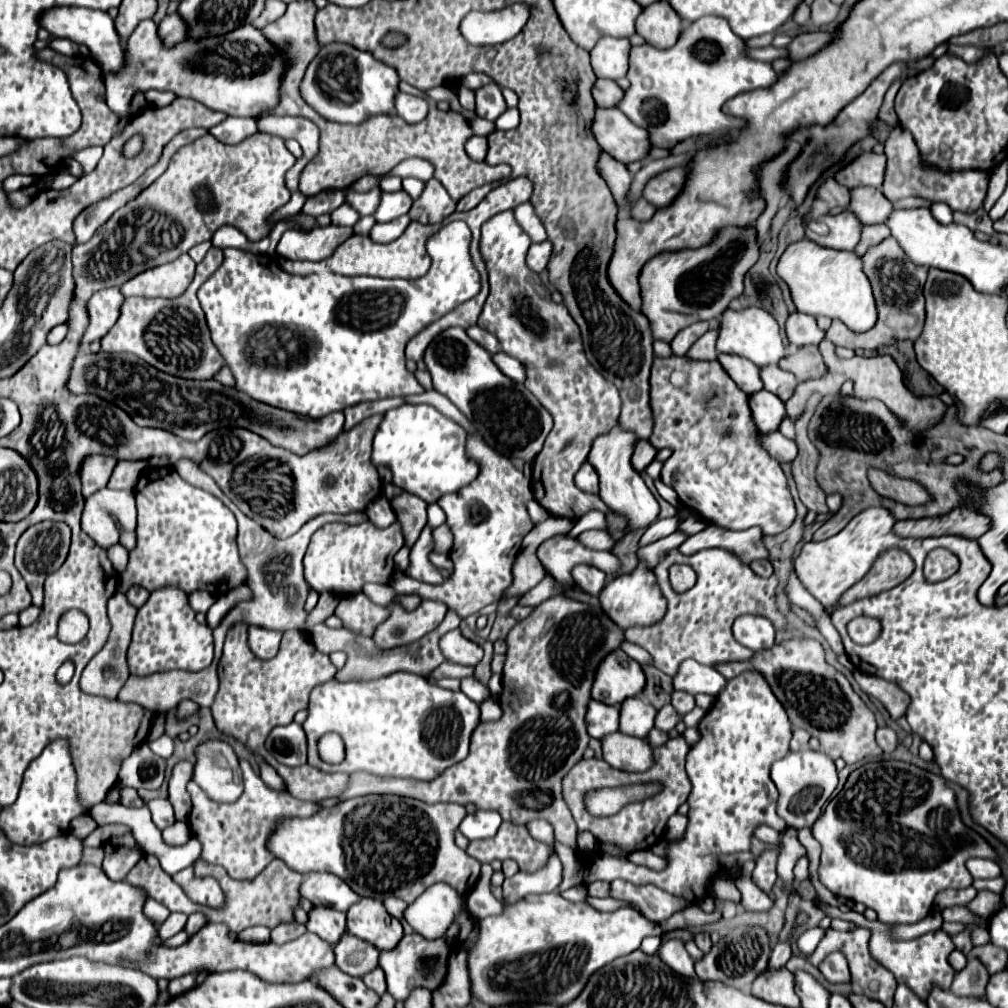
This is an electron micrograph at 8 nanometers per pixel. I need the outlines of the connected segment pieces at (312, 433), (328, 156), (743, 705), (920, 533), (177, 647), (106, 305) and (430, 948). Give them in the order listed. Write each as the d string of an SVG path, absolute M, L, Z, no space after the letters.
M100 351L90 355L78 355L72 365L68 389L72 393L96 393L98 397L124 409L136 425L166 429L182 437L184 441L198 441L208 431L218 429L220 421L224 421L222 425L242 427L250 429L252 433L258 433L274 447L282 447L296 455L306 455L330 445L342 433L344 425L342 413L330 413L322 419L298 417L296 413L254 401L236 387L224 387L214 379L192 381L162 373L130 353L114 355Z
M432 105L426 119L416 125L408 125L398 115L374 115L366 119L364 125L344 125L325 118L323 123L324 125L318 125L320 153L306 165L300 177L300 191L306 197L312 197L326 189L348 187L364 175L384 175L410 157L428 159L436 169L434 177L444 185L454 201L458 201L476 187L506 179L510 175L508 165L490 167L488 163L472 161L464 151L466 139L472 137L468 121L460 113L438 111L436 105Z
M742 673L730 679L726 689L716 697L714 707L700 721L700 735L702 739L686 757L686 773L692 781L688 829L680 843L666 845L666 867L662 871L650 871L628 859L596 855L586 865L586 883L612 883L614 879L626 879L634 885L652 883L688 903L700 903L708 897L710 883L722 871L722 855L750 851L754 831L760 825L778 831L786 829L786 821L776 813L778 789L770 779L770 767L788 753L792 725L764 677L758 673Z
M966 507L954 509L942 517L928 519L908 519L896 521L894 533L902 537L938 537L938 535L960 535L966 539L978 539L990 525L990 517L970 511Z
M166 585L150 593L150 599L138 609L132 643L128 649L130 673L148 675L156 671L202 671L214 661L214 641L212 629L196 621L196 611L190 609L188 593Z
M118 287L102 289L102 291L92 295L92 299L88 301L90 325L84 333L82 343L92 343L96 339L102 339L108 333L108 329L116 325L118 313L120 313L120 307L122 307L124 299L126 297L122 297Z
M418 933L412 935L404 935L402 941L398 943L396 949L392 951L382 951L380 953L380 967L386 973L386 983L388 983L388 993L404 1003L410 993L416 987L424 987L428 991L438 989L444 981L446 981L446 973L448 973L448 957L450 957L450 945L446 943L446 939L424 939Z

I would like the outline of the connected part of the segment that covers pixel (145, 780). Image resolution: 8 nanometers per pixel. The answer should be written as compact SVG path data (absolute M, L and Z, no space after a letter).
M142 743L122 763L118 785L134 789L158 789L164 781L164 771L166 759L154 755L148 745Z

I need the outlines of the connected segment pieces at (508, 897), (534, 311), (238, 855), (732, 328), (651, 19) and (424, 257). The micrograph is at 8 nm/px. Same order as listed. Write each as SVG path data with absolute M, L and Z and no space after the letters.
M550 857L540 871L536 873L518 871L514 877L506 879L502 885L504 901L516 903L530 893L552 893L558 889L560 883L562 883L562 863L558 857Z
M502 211L496 217L492 217L490 221L484 223L482 227L482 241L480 241L480 251L482 257L486 259L486 267L488 267L488 277L490 277L490 297L486 299L486 305L480 313L478 325L488 329L490 333L494 333L500 341L500 347L504 353L516 357L524 367L526 367L526 389L542 403L544 409L548 409L548 413L554 417L554 427L550 431L550 435L546 437L544 449L538 453L538 457L534 459L534 479L532 479L532 491L534 491L534 499L554 517L566 517L570 521L578 521L582 515L586 515L592 509L598 509L606 515L606 525L610 531L628 531L628 521L624 515L614 513L612 509L608 509L608 505L604 501L600 501L600 495L592 495L592 493L584 493L574 485L574 453L588 453L592 441L610 431L618 419L620 413L620 393L616 389L616 385L612 385L610 381L606 381L586 359L584 347L582 347L582 337L580 337L580 329L574 323L574 319L570 317L568 309L564 305L556 305L550 297L548 287L544 287L544 283L540 281L540 275L534 273L528 265L526 265L526 253L530 249L532 241L526 235L526 231L516 223L514 213L512 211Z
M240 759L240 769L244 773L244 793L234 803L212 801L206 797L206 793L202 793L196 781L188 783L188 793L192 797L188 825L192 837L202 843L202 861L224 867L232 879L254 879L274 859L274 855L268 851L268 839L276 825L290 817L310 817L322 807L316 803L298 801L288 791L268 787L246 759Z
M748 307L738 311L724 311L724 319L722 319L722 329L718 335L718 343L716 343L718 353L732 353L732 355L740 355L750 359L752 363L756 363L758 367L766 367L766 365L778 365L778 361L782 361L782 357L788 355L782 337L780 337L780 327L776 323L776 319L760 309L760 307Z
M658 1L644 7L642 17L638 17L638 35L642 35L654 47L672 47L678 41L680 33L682 19L668 1Z
M412 221L408 225L408 229L392 243L380 245L374 243L368 235L352 235L348 237L348 241L344 241L336 253L330 259L322 259L318 263L312 261L282 261L282 269L294 275L312 275L312 273L320 273L320 271L332 271L338 275L370 275L370 277L380 278L402 278L417 279L424 275L424 271L430 269L432 259L428 257L424 243L426 239L438 231L440 225L422 225L418 221Z

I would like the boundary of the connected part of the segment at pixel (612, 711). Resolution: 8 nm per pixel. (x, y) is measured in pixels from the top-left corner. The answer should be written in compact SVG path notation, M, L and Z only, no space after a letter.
M592 699L590 705L588 705L586 723L588 723L590 737L602 741L602 737L618 731L620 711L616 707L610 707L610 705L604 705L604 703Z

